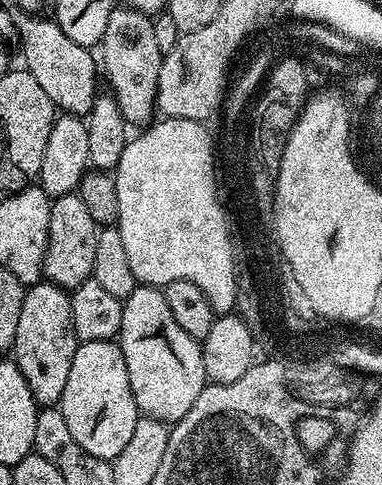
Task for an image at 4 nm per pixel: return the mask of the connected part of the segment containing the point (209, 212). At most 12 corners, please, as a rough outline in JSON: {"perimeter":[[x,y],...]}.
{"perimeter":[[158,119],[115,169],[138,285],[231,310],[236,266],[200,120]]}

